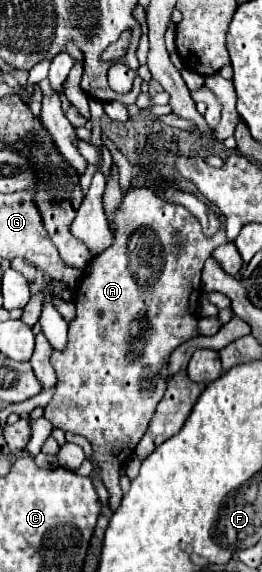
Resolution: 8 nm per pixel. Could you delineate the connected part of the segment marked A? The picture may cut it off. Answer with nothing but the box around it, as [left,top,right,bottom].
[45,186,227,512]

